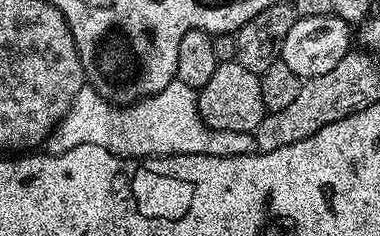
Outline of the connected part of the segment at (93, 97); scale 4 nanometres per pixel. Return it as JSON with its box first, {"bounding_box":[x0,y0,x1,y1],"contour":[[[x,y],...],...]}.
{"bounding_box":[46,80,257,158],"contour":[[[171,80],[158,94],[138,100],[127,106],[114,106],[101,92],[91,86],[81,88],[68,113],[60,123],[52,129],[46,141],[49,153],[74,150],[74,146],[102,146],[102,150],[110,150],[115,156],[129,158],[155,158],[158,156],[241,156],[257,151],[256,137],[250,132],[227,132],[208,128],[202,122],[200,111],[196,106],[197,89],[186,86],[180,80]]]}

